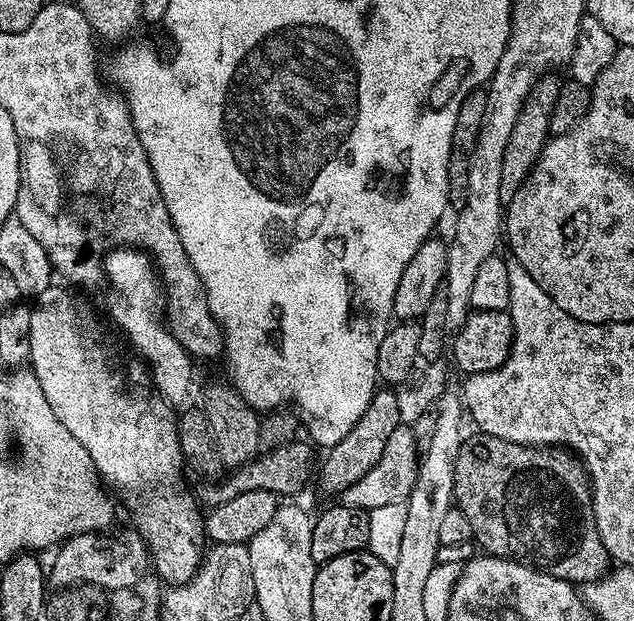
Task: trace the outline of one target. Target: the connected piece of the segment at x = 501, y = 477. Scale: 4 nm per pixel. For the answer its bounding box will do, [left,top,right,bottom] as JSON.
[454,434,612,586]

